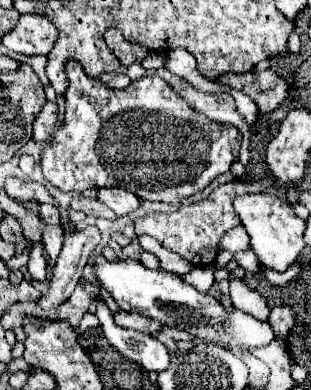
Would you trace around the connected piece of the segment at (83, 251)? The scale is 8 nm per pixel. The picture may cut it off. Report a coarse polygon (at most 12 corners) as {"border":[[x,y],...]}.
{"border":[[101,233],[65,235],[49,289],[37,299],[55,309],[71,297]]}

